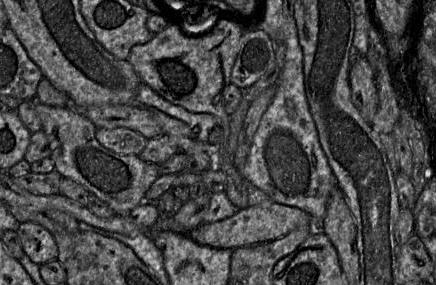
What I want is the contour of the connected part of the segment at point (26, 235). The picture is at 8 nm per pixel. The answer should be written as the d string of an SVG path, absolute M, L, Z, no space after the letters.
M20 223L17 228L22 249L30 260L38 265L57 260L58 246L51 233L43 226L33 223Z

